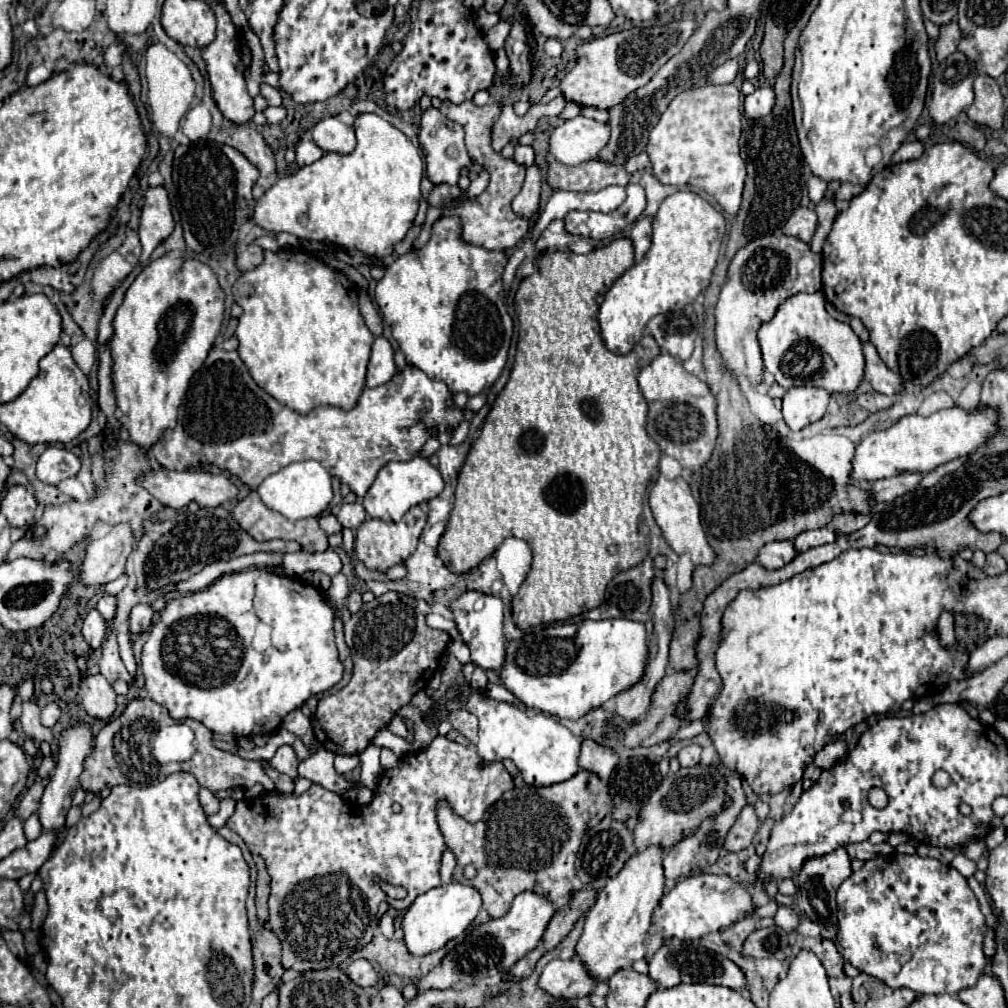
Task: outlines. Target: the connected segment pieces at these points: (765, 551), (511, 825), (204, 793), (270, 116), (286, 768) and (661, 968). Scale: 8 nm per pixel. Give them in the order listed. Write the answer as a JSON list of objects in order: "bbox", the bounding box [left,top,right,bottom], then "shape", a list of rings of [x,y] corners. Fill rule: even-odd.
[{"bbox":[757,540,797,570],"shape":[[[783,540],[783,542],[771,542],[765,544],[759,554],[757,554],[757,562],[765,568],[765,570],[779,570],[781,566],[785,566],[787,562],[791,562],[797,556],[793,542],[791,540]]]},{"bbox":[437,770,613,918],"shape":[[[579,770],[571,780],[557,782],[545,788],[533,788],[529,784],[519,782],[517,788],[503,792],[501,800],[497,800],[497,804],[493,804],[493,808],[489,808],[477,824],[471,824],[461,816],[457,816],[447,800],[439,800],[437,824],[441,828],[447,848],[455,854],[455,860],[457,860],[453,880],[467,884],[467,880],[463,878],[463,866],[467,862],[475,864],[477,876],[473,878],[471,886],[477,888],[477,892],[481,892],[481,900],[483,900],[481,908],[491,918],[501,918],[511,908],[513,898],[525,890],[537,892],[545,896],[549,902],[569,896],[573,888],[571,882],[575,878],[575,858],[577,858],[581,838],[585,836],[585,830],[599,824],[611,812],[611,808],[613,808],[613,802],[611,802],[607,784],[603,784],[595,774],[587,770]]]},{"bbox":[199,788,219,816],"shape":[[[201,788],[199,790],[199,800],[201,800],[201,806],[203,806],[203,810],[205,810],[207,816],[209,814],[215,814],[219,810],[219,800],[207,788]]]},{"bbox":[265,106,287,124],"shape":[[[277,106],[277,108],[265,108],[265,118],[267,118],[267,122],[269,124],[277,124],[277,122],[281,122],[285,116],[287,116],[287,112],[285,112],[285,108],[283,106]]]},{"bbox":[269,744,299,778],"shape":[[[287,744],[285,746],[279,746],[269,764],[275,770],[287,774],[289,778],[297,778],[297,764],[299,764],[299,760],[297,760],[297,754],[295,754],[293,746],[287,746]]]},{"bbox":[649,942,745,990],"shape":[[[681,942],[675,946],[663,944],[649,960],[649,976],[653,978],[655,984],[659,984],[663,988],[673,988],[681,982],[707,982],[707,984],[727,986],[733,990],[745,988],[745,976],[735,962],[731,962],[729,958],[715,954],[703,946],[691,944],[691,942]]]}]

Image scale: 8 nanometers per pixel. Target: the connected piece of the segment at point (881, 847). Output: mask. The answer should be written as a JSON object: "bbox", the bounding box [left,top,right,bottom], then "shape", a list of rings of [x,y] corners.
{"bbox":[845,842,891,860],"shape":[[[859,842],[859,844],[849,844],[845,846],[851,858],[859,858],[859,860],[871,860],[879,854],[889,854],[891,846],[887,842],[881,844],[871,844],[871,842]]]}

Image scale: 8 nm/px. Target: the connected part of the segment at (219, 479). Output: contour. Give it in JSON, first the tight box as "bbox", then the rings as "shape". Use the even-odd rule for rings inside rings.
{"bbox":[137,468,237,510],"shape":[[[159,468],[159,470],[149,470],[147,474],[137,478],[137,484],[141,484],[145,490],[149,490],[163,506],[181,510],[185,508],[191,500],[195,500],[199,506],[221,506],[227,500],[237,498],[237,488],[221,474],[209,474],[209,472],[193,472],[193,470],[169,470],[169,468]]]}

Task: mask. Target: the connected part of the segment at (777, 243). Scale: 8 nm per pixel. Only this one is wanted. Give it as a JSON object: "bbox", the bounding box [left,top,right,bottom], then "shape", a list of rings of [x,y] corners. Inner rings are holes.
{"bbox":[715,232,821,384],"shape":[[[777,232],[745,244],[729,264],[729,272],[715,308],[717,348],[725,360],[725,368],[735,378],[745,378],[751,384],[759,384],[763,380],[763,360],[757,342],[759,326],[769,322],[779,304],[791,294],[817,290],[821,290],[821,256],[813,254],[805,242]],[[803,256],[811,256],[815,260],[815,268],[807,274],[799,272],[799,262]]]}

